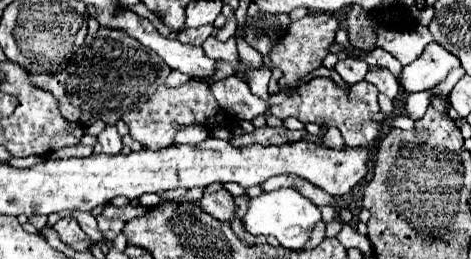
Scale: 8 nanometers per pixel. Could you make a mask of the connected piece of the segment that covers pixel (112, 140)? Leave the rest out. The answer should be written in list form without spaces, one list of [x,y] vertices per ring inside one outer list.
[[[107,124],[105,130],[97,136],[97,144],[93,146],[93,152],[95,154],[119,154],[121,148],[123,148],[123,144],[121,144],[121,136],[119,136],[117,128]]]

